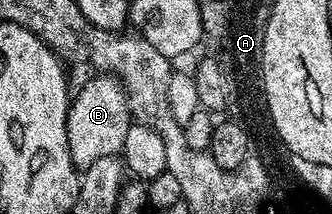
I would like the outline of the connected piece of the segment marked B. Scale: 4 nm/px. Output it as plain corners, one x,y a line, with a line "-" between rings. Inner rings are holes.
98,73
82,88
73,92
66,128
68,129
68,149
75,167
85,169
96,165
102,157
112,157
121,152
124,137
128,137
131,125
130,106
121,83
112,75

